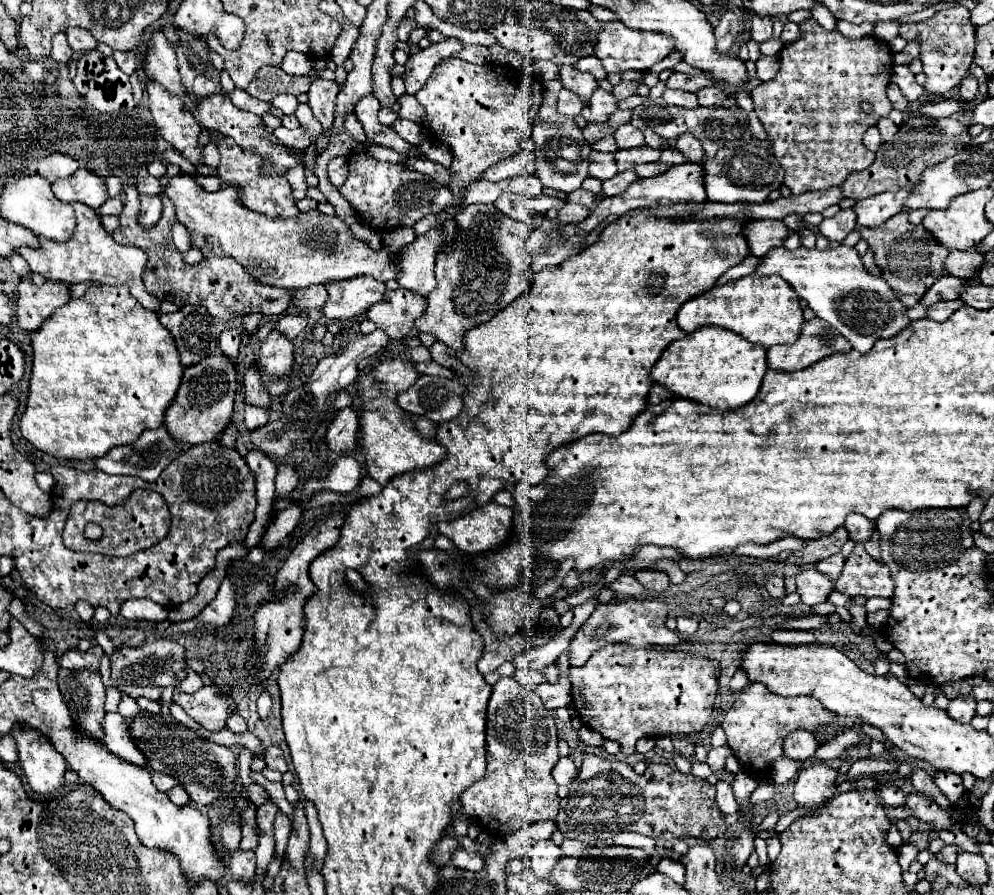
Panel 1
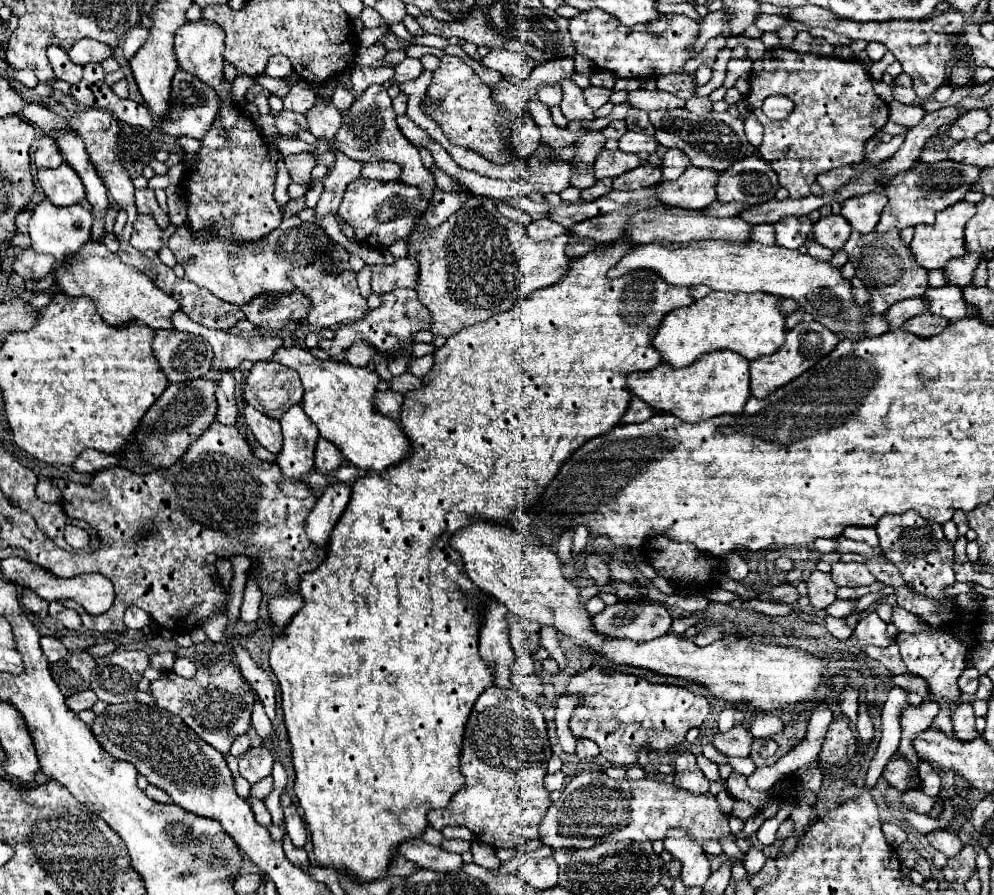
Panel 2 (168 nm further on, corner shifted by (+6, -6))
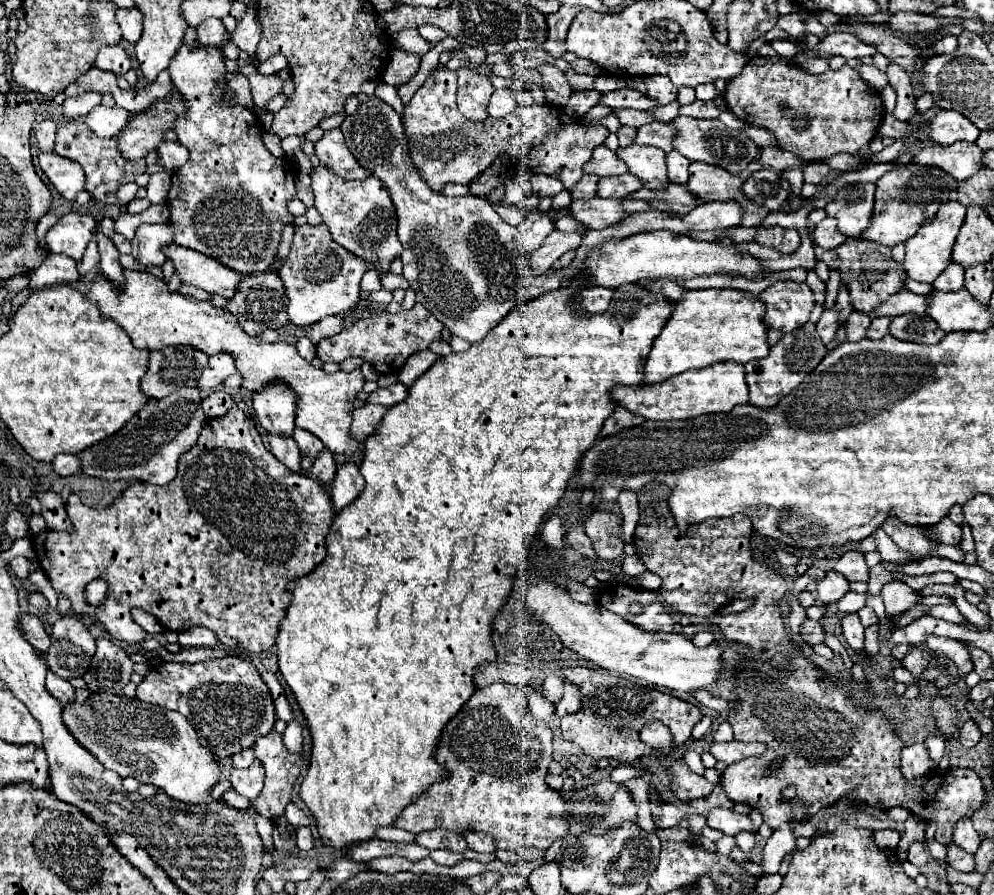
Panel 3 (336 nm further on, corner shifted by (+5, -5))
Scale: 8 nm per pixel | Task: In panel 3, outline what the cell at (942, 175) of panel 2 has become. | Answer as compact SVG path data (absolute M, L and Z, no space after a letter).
M909 163L909 165L901 165L901 169L893 169L885 173L885 177L877 181L873 223L869 229L861 233L861 237L889 247L907 241L917 233L919 225L925 225L933 219L939 205L949 201L949 195L951 191L957 189L957 185L959 185L957 179L949 177L949 173L945 173L943 169L931 165L921 167L917 163Z

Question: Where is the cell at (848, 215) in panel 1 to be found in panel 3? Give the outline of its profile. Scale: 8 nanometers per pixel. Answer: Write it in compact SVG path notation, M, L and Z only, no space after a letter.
M825 217L815 229L813 229L813 241L815 245L823 247L823 249L835 249L837 245L841 245L847 237L843 233L839 233L837 229L837 221L833 221L831 217Z

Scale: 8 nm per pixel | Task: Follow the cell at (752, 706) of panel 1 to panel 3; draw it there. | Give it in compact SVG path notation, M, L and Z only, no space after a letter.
M741 741L713 743L709 751L713 753L713 757L715 757L717 761L725 761L727 765L731 765L731 763L737 763L737 761L741 761L741 759L749 757L749 755L755 755L755 753L751 751L751 747L749 747L749 745L743 745Z

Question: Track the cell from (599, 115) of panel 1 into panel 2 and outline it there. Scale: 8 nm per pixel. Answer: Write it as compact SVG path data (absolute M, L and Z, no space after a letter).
M562 78L562 102L560 108L568 120L594 120L594 110L584 102L582 88L570 78Z

